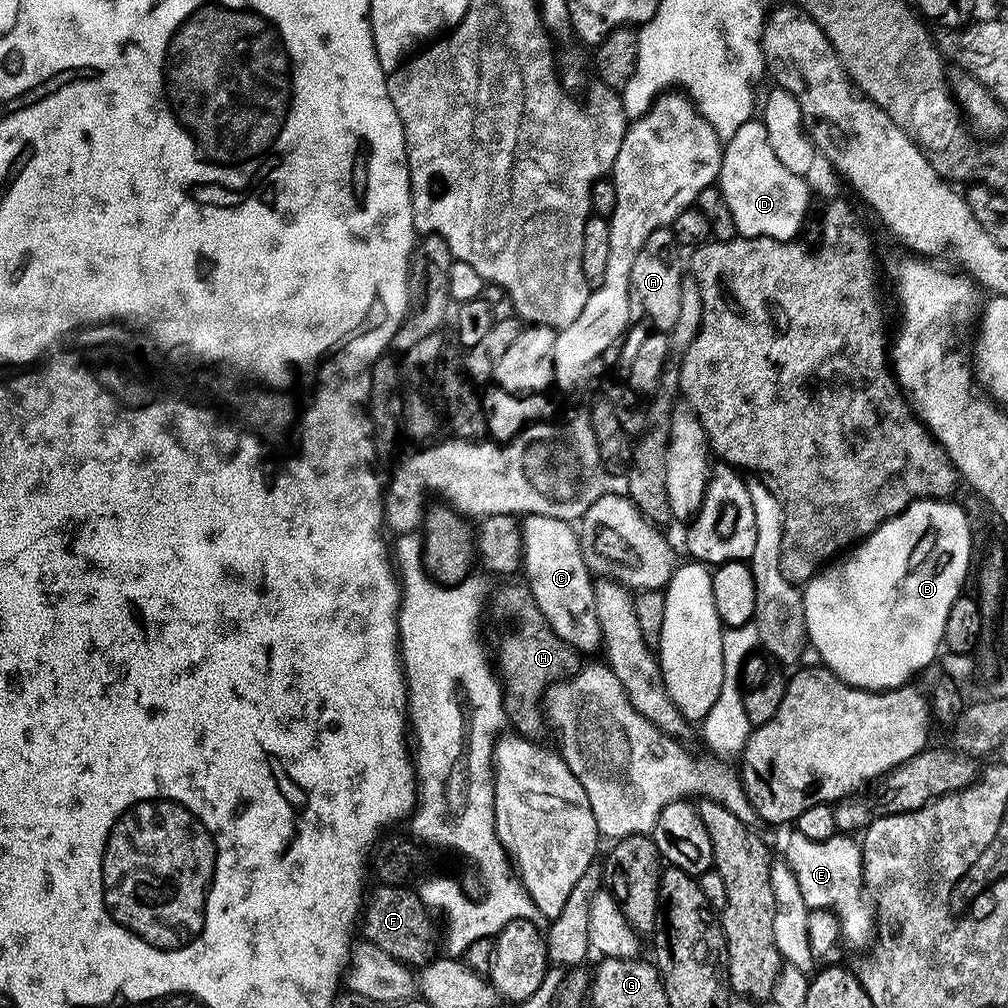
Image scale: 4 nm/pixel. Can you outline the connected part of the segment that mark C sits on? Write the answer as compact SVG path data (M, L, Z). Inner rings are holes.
M525 515L520 537L524 547L523 579L554 634L575 648L577 653L585 654L595 648L597 651L602 641L594 598L594 576L584 561L577 529L566 520Z

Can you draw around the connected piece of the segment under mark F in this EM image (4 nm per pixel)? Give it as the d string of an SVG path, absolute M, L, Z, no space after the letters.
M376 886L373 892L371 889L362 909L362 936L401 964L423 966L431 964L437 955L436 928L432 919L433 913L408 886Z

